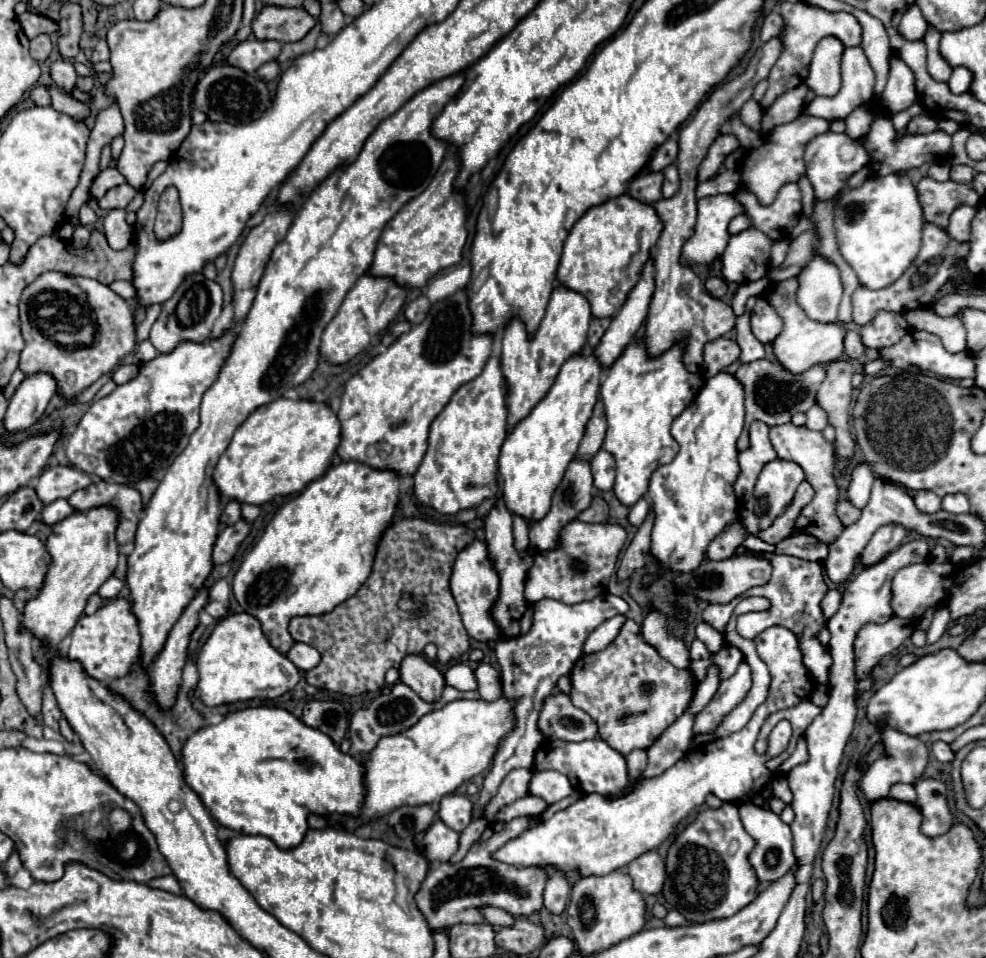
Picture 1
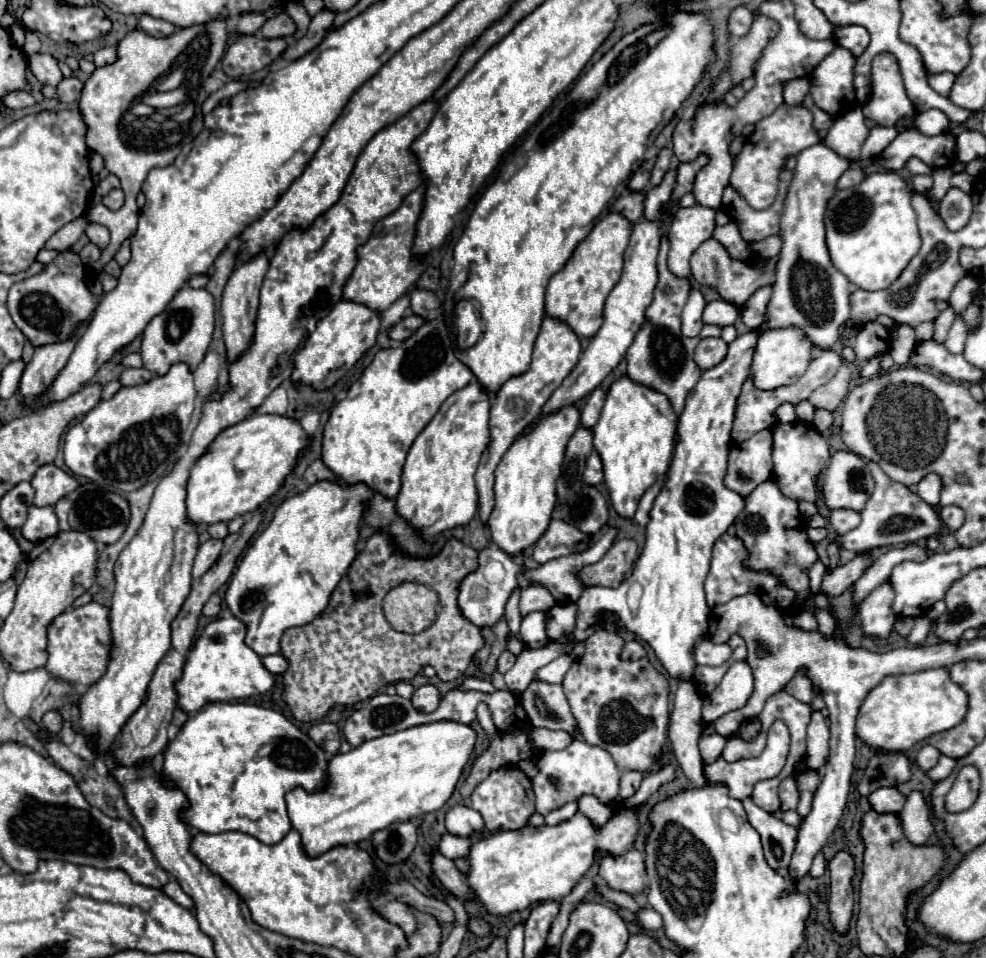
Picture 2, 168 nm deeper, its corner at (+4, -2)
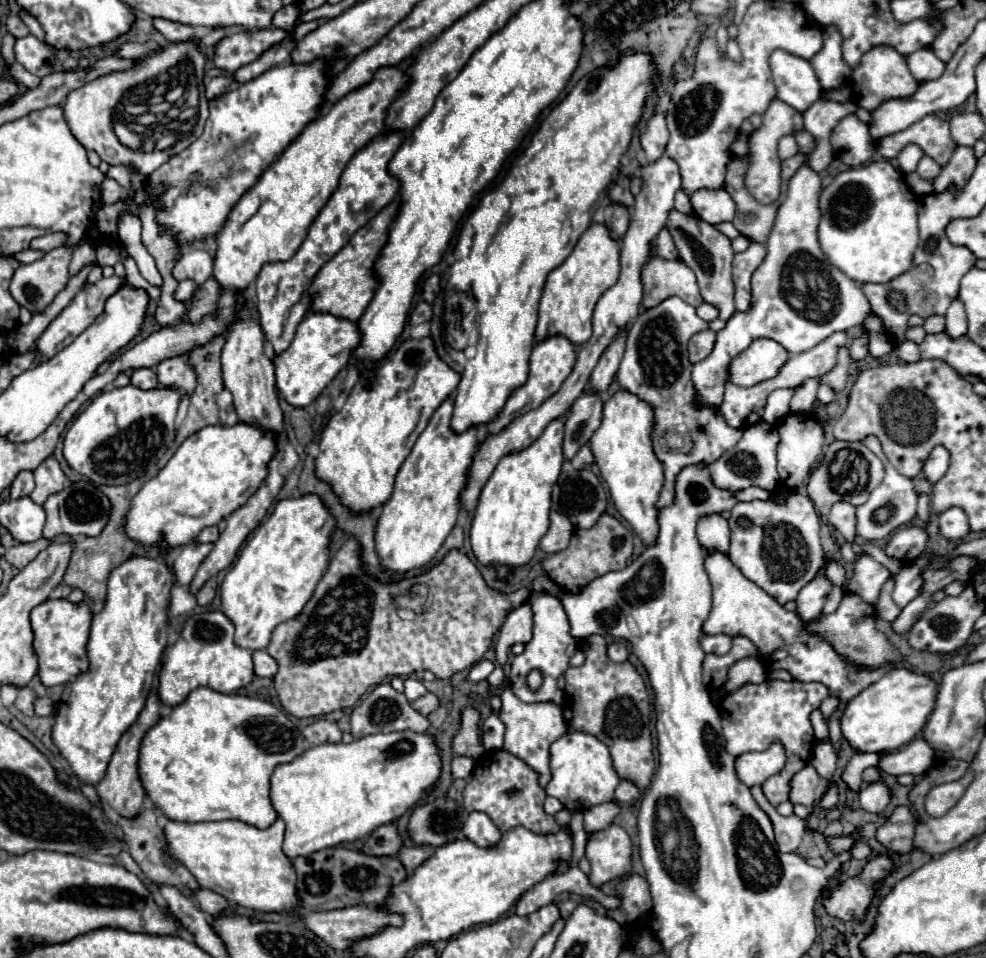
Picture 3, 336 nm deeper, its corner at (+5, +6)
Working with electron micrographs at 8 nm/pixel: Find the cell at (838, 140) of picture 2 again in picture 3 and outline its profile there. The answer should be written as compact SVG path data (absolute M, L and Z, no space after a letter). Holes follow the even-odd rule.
M849 114L837 124L831 132L831 146L835 156L847 166L861 166L875 154L869 128L855 114Z

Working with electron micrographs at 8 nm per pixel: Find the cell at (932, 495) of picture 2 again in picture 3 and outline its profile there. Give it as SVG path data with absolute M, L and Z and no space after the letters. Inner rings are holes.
M935 446L923 466L923 474L929 482L937 482L949 468L949 452L945 446Z

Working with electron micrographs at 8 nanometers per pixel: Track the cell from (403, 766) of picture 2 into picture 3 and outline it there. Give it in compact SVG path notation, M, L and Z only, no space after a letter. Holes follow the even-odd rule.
M391 732L371 734L351 744L319 744L311 746L295 760L279 764L271 774L271 804L279 818L285 822L283 854L293 860L297 856L309 856L317 850L339 846L343 842L355 842L369 836L375 828L395 822L405 814L423 794L439 780L441 756L439 748L429 734L417 732Z

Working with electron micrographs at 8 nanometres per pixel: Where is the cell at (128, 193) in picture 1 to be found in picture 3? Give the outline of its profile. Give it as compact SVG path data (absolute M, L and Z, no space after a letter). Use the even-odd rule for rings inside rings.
M105 178L103 180L103 184L101 184L101 200L103 200L103 204L115 204L123 196L125 194L123 194L121 186L113 178Z

